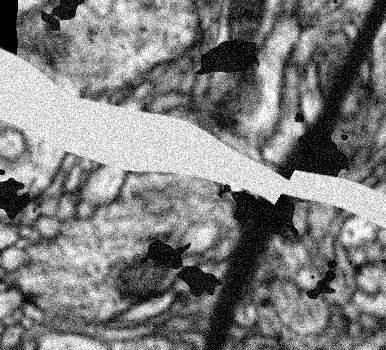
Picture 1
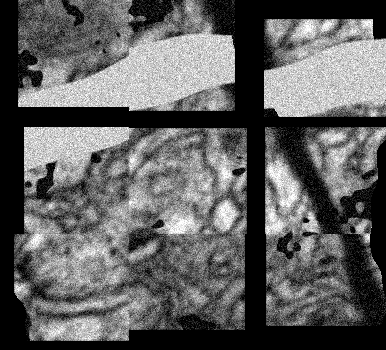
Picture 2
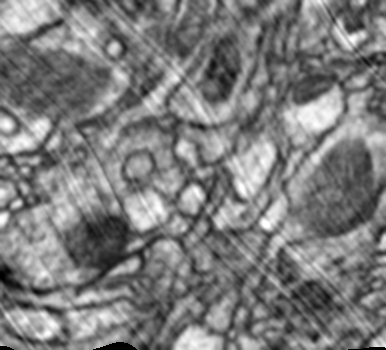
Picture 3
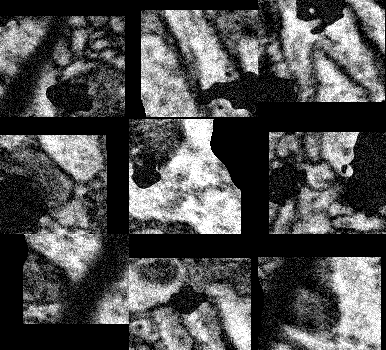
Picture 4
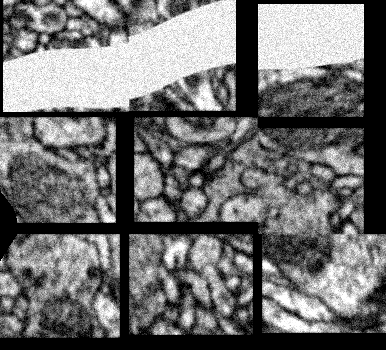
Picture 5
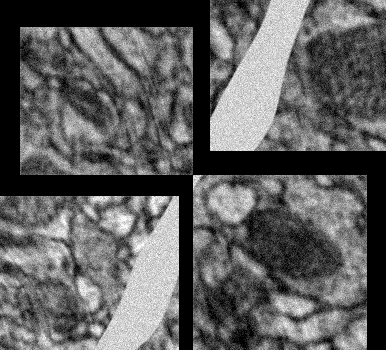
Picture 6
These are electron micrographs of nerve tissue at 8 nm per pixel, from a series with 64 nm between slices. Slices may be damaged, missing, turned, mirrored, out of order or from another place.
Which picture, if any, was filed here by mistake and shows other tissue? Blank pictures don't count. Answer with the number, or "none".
4

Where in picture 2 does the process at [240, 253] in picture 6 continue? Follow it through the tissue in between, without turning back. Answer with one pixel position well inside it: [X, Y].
[144, 250]

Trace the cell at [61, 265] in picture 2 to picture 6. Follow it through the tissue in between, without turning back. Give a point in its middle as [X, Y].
[311, 242]

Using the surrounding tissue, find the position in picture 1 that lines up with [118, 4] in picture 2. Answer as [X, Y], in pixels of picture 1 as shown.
[118, 40]

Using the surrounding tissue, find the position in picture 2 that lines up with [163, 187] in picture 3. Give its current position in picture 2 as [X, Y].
[196, 200]

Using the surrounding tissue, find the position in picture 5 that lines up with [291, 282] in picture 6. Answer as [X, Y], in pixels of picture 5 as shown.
[299, 277]

